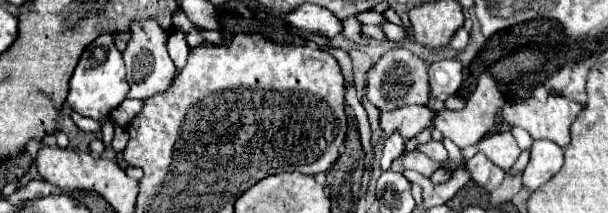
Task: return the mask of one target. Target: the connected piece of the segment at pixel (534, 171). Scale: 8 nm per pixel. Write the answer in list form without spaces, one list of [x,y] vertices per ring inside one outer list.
[[[533,141],[529,163],[523,171],[521,185],[527,191],[535,191],[545,185],[563,165],[563,149],[553,141]]]

